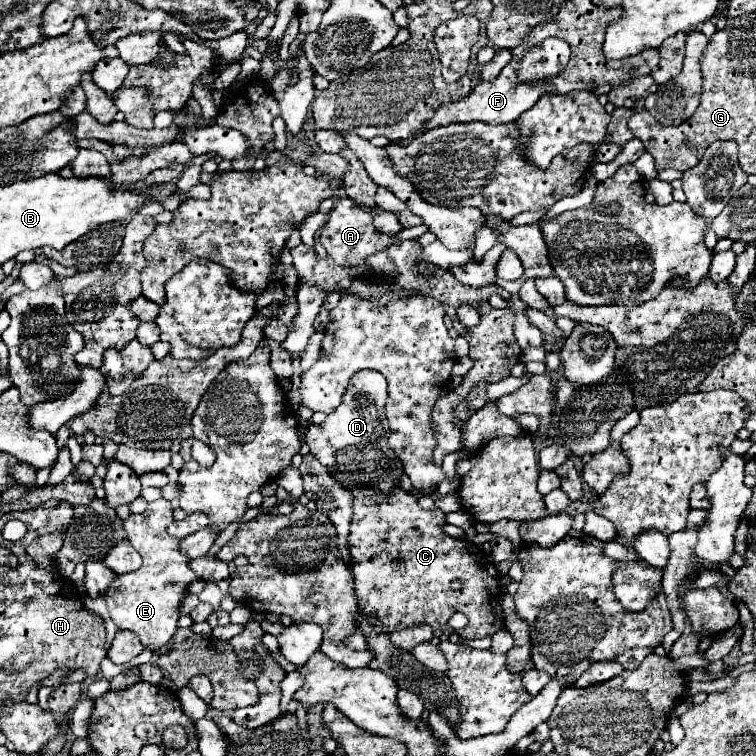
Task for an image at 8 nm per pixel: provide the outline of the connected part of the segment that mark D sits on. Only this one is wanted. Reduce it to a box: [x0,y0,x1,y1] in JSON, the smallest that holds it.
[304,369,404,491]

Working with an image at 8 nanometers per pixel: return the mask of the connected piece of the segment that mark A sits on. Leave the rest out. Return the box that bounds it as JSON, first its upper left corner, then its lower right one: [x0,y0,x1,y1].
[322,197,398,265]

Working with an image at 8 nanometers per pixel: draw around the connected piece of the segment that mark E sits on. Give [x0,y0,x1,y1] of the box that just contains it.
[106,499,196,649]

